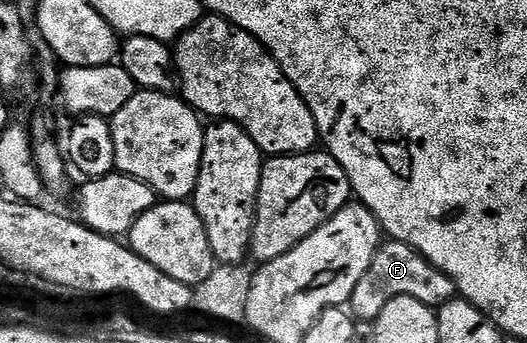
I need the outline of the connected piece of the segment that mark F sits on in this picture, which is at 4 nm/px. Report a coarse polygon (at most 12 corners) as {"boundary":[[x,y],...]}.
{"boundary":[[390,240],[356,282],[355,321],[377,321],[392,298],[435,310],[458,287],[412,246]]}

